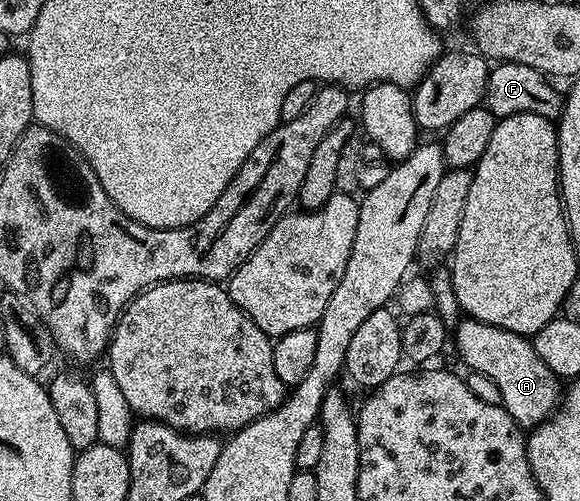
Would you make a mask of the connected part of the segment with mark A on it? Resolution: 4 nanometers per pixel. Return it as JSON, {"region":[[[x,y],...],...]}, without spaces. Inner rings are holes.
{"region":[[[466,317],[459,322],[452,339],[458,342],[458,355],[467,363],[470,371],[484,374],[496,383],[500,389],[502,406],[518,422],[519,427],[539,427],[558,410],[564,395],[563,384],[552,373],[552,369],[540,361],[540,353],[536,353],[533,342],[527,336]]]}

